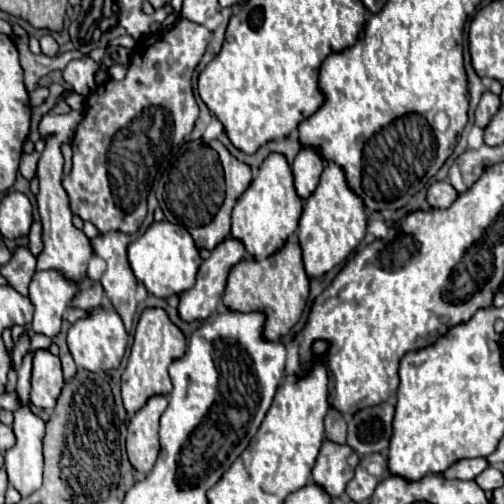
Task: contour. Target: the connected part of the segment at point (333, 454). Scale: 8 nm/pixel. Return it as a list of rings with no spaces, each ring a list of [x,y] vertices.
[[[325,439],[313,467],[313,483],[323,487],[323,491],[333,499],[343,497],[345,485],[351,481],[357,463],[359,457],[349,445],[337,445]]]

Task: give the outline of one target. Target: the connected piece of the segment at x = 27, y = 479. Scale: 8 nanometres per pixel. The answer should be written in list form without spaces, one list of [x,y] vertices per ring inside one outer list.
[[[34,352],[26,353],[23,358],[22,365],[17,371],[17,397],[19,397],[19,407],[15,409],[13,417],[13,433],[15,433],[15,439],[17,443],[5,453],[5,471],[7,471],[7,477],[9,477],[9,485],[13,485],[17,491],[19,491],[22,498],[25,498],[31,494],[31,491],[39,489],[41,487],[41,473],[43,473],[43,435],[45,435],[45,423],[31,411],[31,399],[29,399],[29,393],[31,393],[31,372],[32,372],[32,360]]]

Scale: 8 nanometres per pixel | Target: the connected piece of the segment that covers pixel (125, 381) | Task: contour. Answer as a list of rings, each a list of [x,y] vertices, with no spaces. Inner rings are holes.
[[[145,309],[135,329],[131,353],[127,359],[127,367],[121,375],[121,397],[129,417],[133,417],[139,409],[145,407],[147,399],[153,395],[169,395],[171,393],[171,379],[169,379],[169,365],[181,359],[187,351],[187,341],[183,333],[169,321],[163,309]]]

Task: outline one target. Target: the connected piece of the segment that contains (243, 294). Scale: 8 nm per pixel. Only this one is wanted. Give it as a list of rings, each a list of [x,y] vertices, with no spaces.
[[[287,241],[285,247],[277,251],[275,255],[271,255],[269,259],[263,259],[263,261],[243,259],[241,263],[237,263],[237,267],[233,267],[227,279],[223,305],[229,311],[239,311],[239,313],[261,311],[265,315],[263,339],[279,341],[299,321],[305,309],[307,297],[309,297],[309,277],[305,275],[305,269],[303,269],[301,249],[297,247],[297,241]]]

